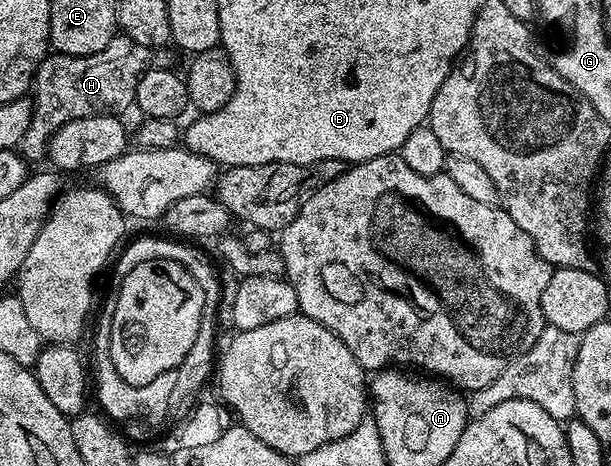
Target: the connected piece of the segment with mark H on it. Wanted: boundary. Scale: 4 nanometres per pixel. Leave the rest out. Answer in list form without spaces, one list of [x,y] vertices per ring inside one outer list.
[[[116,34],[104,50],[91,56],[73,56],[63,52],[47,54],[42,59],[32,85],[34,113],[20,145],[20,152],[33,162],[47,155],[48,141],[64,122],[72,122],[85,116],[118,116],[126,107],[134,104],[136,86],[142,73],[155,63],[155,53],[132,38]]]

